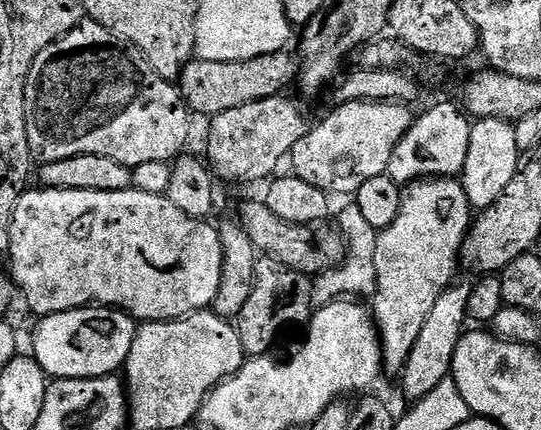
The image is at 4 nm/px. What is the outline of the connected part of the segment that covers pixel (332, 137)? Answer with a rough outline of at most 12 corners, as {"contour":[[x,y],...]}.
{"contour":[[344,101],[291,148],[328,195],[386,173],[398,101]]}

